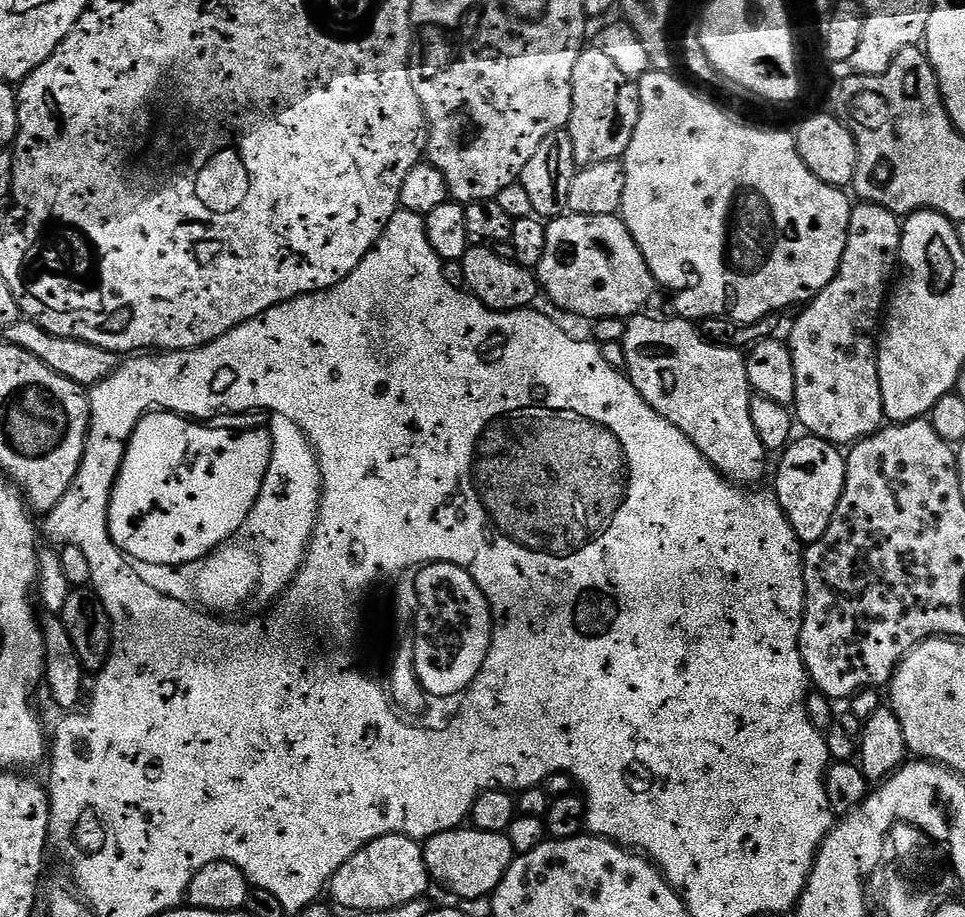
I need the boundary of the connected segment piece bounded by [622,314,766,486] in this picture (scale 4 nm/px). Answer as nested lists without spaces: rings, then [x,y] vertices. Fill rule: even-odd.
[[[644,315],[627,321],[622,341],[626,375],[640,397],[659,416],[678,426],[727,480],[741,486],[759,485],[766,449],[750,418],[754,393],[748,383],[745,353],[703,340],[699,327],[683,318],[655,320]]]

